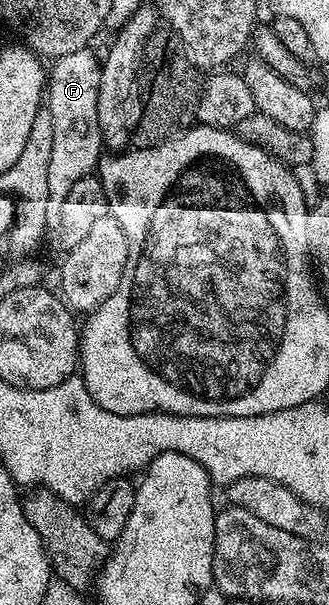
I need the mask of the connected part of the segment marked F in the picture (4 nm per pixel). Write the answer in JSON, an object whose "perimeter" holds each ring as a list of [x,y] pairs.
{"perimeter":[[[87,48],[67,53],[64,57],[55,59],[48,70],[45,109],[53,122],[48,184],[50,202],[55,205],[65,199],[66,194],[73,189],[74,182],[96,170],[103,153],[103,139],[97,121],[97,93],[100,91],[102,64],[98,54],[93,52],[92,48]]]}

